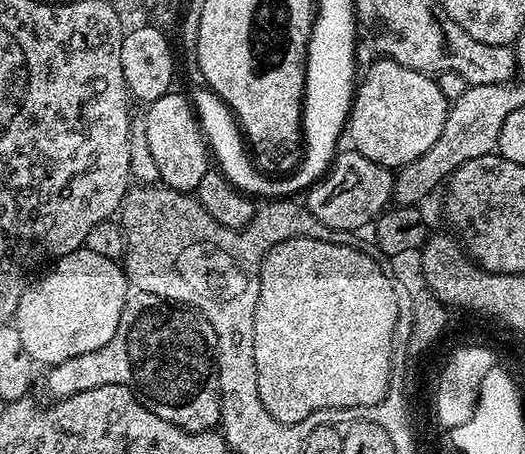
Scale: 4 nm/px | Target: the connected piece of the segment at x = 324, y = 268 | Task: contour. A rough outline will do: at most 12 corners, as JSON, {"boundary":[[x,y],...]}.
{"boundary":[[351,246],[261,262],[257,397],[281,424],[385,397],[394,281]]}

